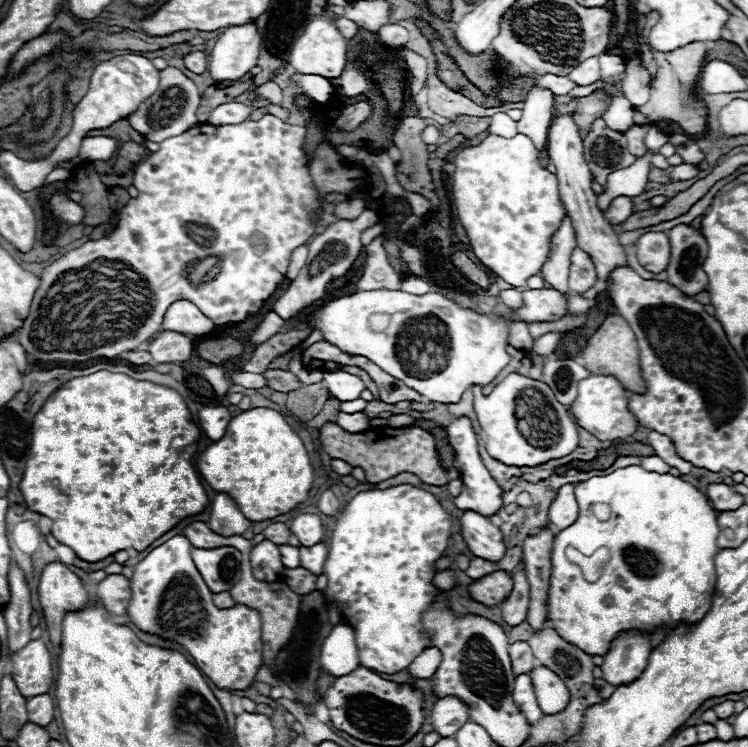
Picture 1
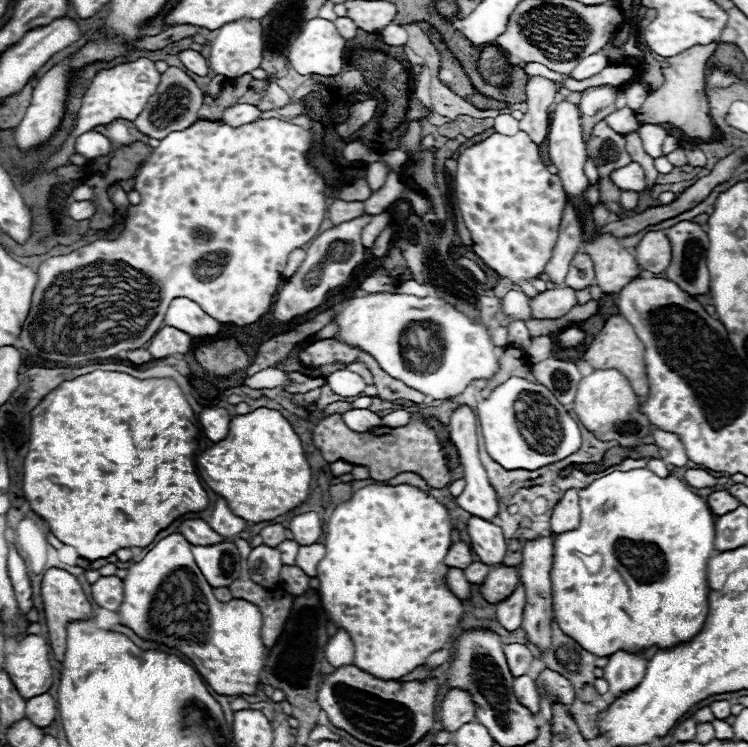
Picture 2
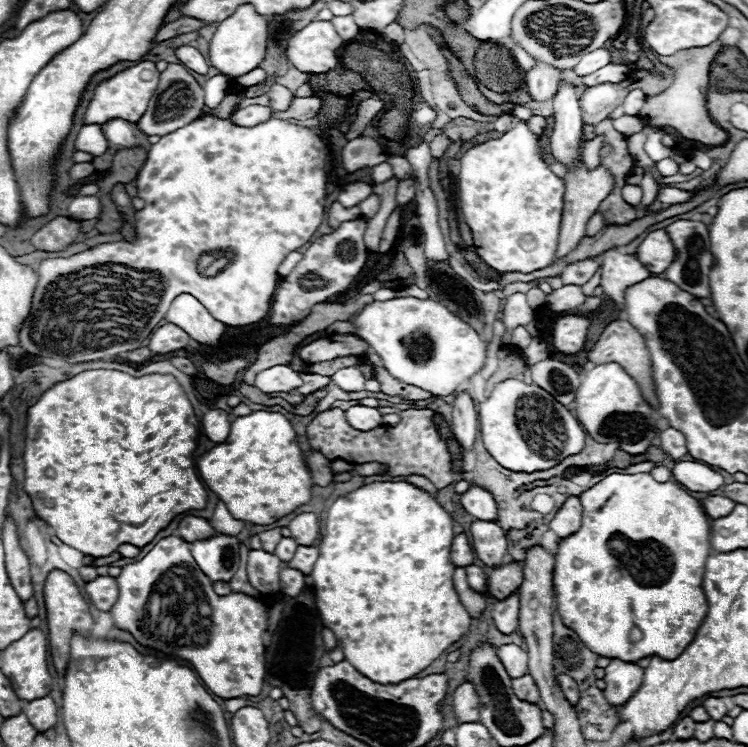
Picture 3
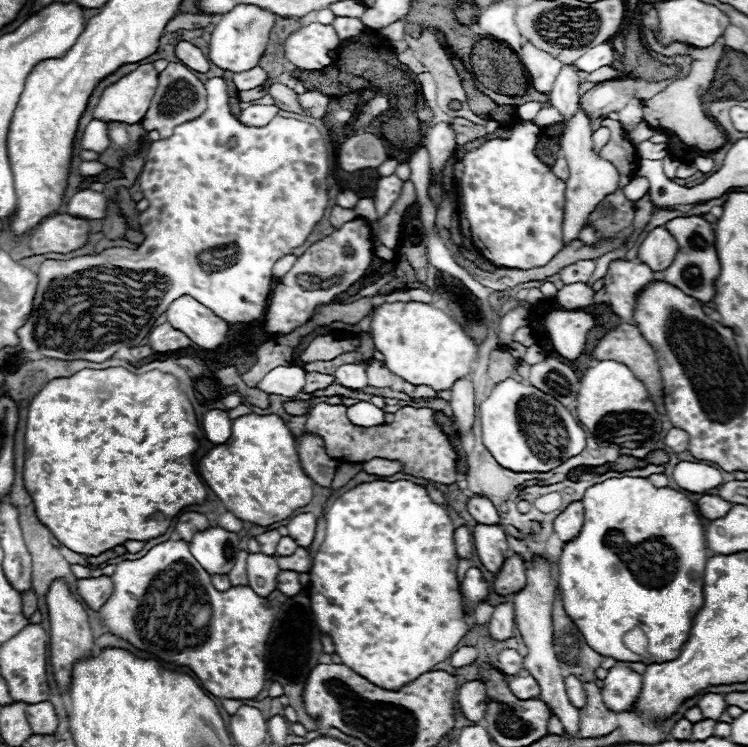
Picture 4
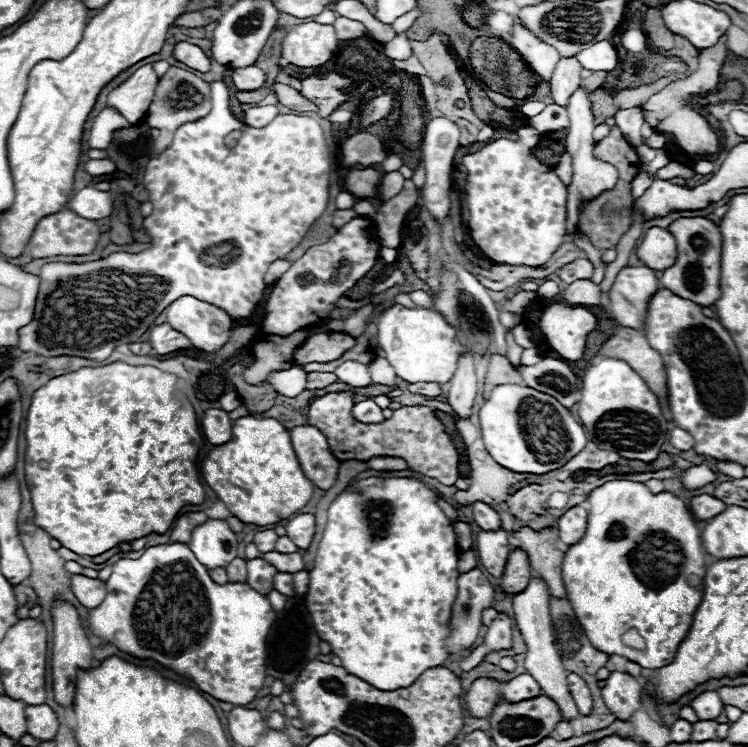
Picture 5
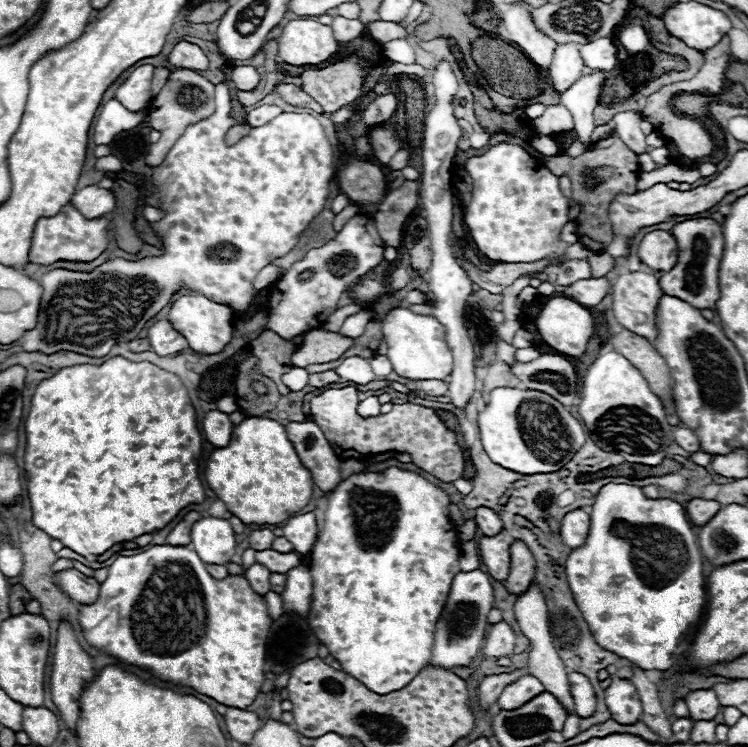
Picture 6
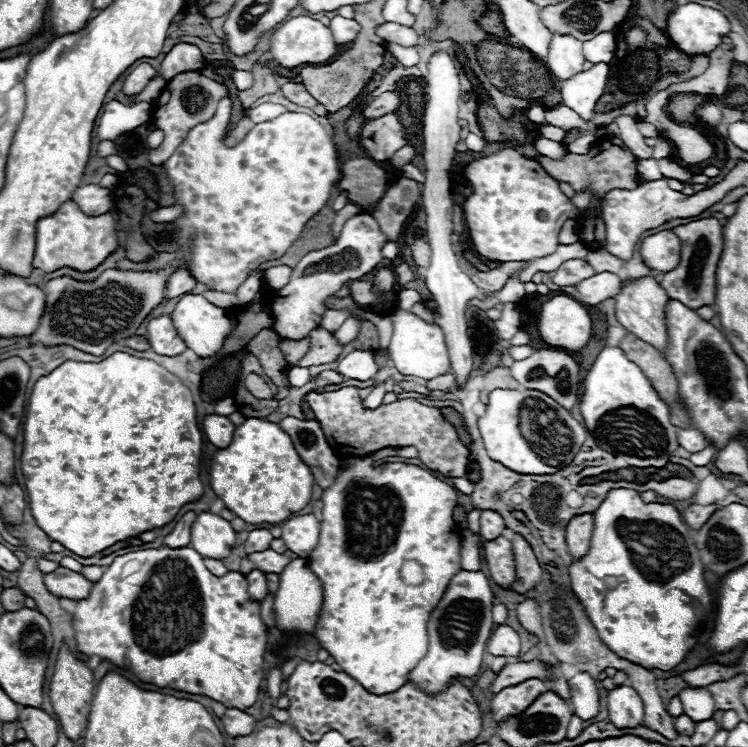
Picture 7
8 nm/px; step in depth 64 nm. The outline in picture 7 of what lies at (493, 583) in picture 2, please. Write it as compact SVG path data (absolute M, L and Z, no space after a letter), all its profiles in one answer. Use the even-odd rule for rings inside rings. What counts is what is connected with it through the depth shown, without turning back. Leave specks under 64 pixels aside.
M514 534L512 536L512 550L514 550L514 558L516 558L516 582L512 584L512 590L518 594L526 594L530 590L536 588L536 584L542 578L542 568L530 548L530 544L520 536Z

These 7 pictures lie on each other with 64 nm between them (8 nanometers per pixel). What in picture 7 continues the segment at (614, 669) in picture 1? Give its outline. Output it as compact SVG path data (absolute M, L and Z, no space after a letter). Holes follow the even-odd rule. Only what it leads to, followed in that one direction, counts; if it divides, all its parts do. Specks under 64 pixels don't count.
M618 686L608 692L608 712L616 728L636 728L644 720L642 700L630 686Z

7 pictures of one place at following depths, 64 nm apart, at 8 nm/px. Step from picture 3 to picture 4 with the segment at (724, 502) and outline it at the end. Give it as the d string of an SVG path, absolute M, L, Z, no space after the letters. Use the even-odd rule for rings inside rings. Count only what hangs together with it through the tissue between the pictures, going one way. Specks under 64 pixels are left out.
M704 494L700 500L696 500L696 510L700 516L712 520L712 518L720 518L720 514L728 514L728 510L732 508L730 502L722 500L720 496L708 496Z

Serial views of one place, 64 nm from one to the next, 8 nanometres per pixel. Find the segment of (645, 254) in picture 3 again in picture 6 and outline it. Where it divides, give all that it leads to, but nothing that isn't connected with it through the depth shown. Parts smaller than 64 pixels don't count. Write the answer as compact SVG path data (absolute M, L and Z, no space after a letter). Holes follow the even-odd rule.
M650 232L642 238L638 256L648 268L668 272L678 262L678 242L670 232Z

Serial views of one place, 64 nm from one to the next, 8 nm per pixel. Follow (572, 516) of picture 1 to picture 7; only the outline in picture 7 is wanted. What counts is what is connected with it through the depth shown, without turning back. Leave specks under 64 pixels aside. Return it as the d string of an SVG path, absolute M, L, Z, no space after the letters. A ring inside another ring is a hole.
M592 514L574 516L568 522L568 526L566 526L566 544L568 544L568 552L576 560L586 556L586 552L590 550L592 534L594 534L594 516Z

